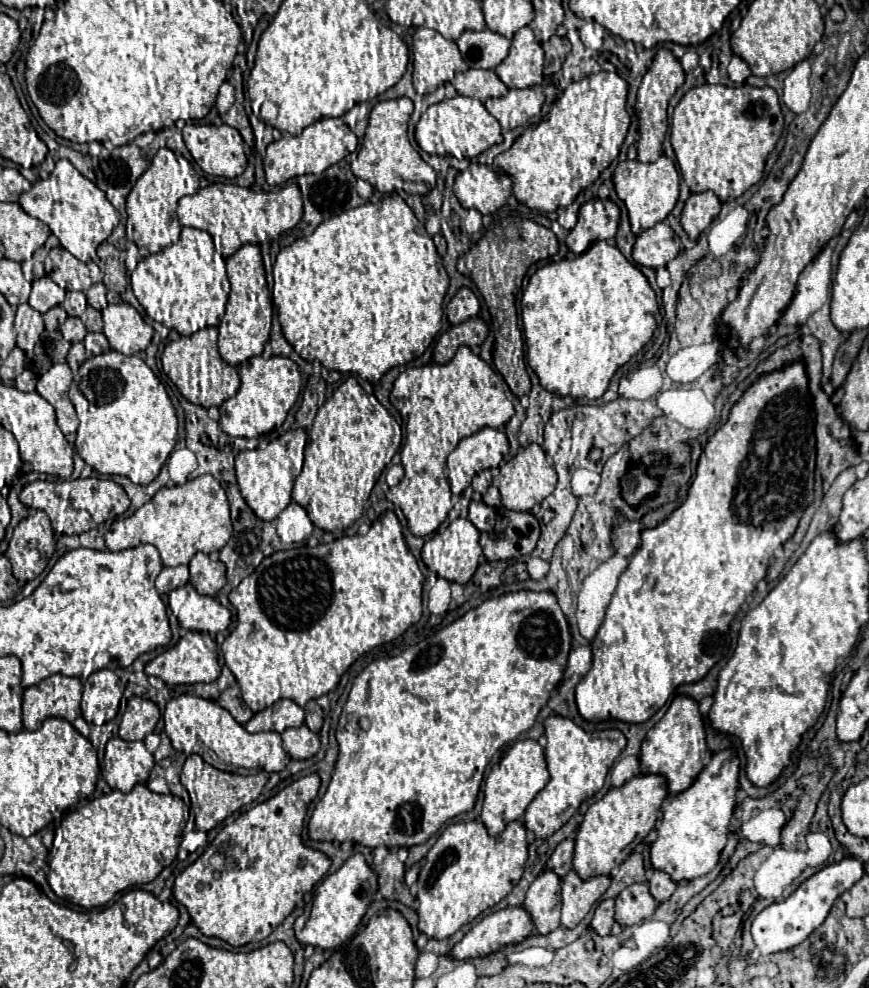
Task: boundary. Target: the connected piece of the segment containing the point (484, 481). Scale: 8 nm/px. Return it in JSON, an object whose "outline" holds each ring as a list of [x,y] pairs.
{"outline":[[[482,470],[474,476],[472,480],[472,488],[478,492],[478,494],[484,494],[488,490],[488,486],[492,484],[492,476],[490,476],[490,470]]]}

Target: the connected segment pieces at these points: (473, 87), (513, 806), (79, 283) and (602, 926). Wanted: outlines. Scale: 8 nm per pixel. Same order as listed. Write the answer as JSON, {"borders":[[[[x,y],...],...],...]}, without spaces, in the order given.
{"borders":[[[[470,68],[466,72],[458,72],[458,76],[454,78],[452,84],[454,84],[458,94],[472,96],[472,98],[478,98],[482,102],[486,102],[488,98],[506,96],[506,92],[508,92],[506,84],[496,76],[494,70]]],[[[518,740],[508,748],[504,758],[492,766],[490,776],[486,778],[484,786],[484,806],[482,806],[482,822],[488,828],[490,836],[498,836],[508,822],[518,820],[528,804],[534,800],[534,796],[546,786],[550,780],[548,768],[546,768],[546,758],[544,758],[544,748],[536,740]]],[[[52,248],[44,264],[46,264],[46,274],[64,290],[86,292],[92,286],[88,264],[80,262],[64,248]]],[[[606,898],[598,904],[598,908],[594,910],[594,918],[592,918],[592,928],[600,934],[606,936],[610,934],[614,924],[614,898]]]]}

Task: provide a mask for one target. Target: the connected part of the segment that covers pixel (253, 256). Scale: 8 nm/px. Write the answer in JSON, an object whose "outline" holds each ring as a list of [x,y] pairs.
{"outline":[[[244,244],[234,256],[226,258],[226,266],[228,266],[232,292],[228,296],[226,314],[222,316],[220,326],[218,326],[218,350],[220,350],[222,360],[226,360],[232,366],[238,366],[248,358],[262,354],[262,348],[270,336],[272,298],[268,292],[258,244]]]}

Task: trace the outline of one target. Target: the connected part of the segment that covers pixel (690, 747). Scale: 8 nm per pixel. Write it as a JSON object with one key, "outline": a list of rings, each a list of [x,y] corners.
{"outline":[[[676,696],[664,718],[646,734],[640,750],[642,772],[662,774],[668,778],[668,790],[678,794],[686,790],[698,772],[710,762],[712,752],[706,746],[706,728],[698,710],[698,702],[690,696]]]}

